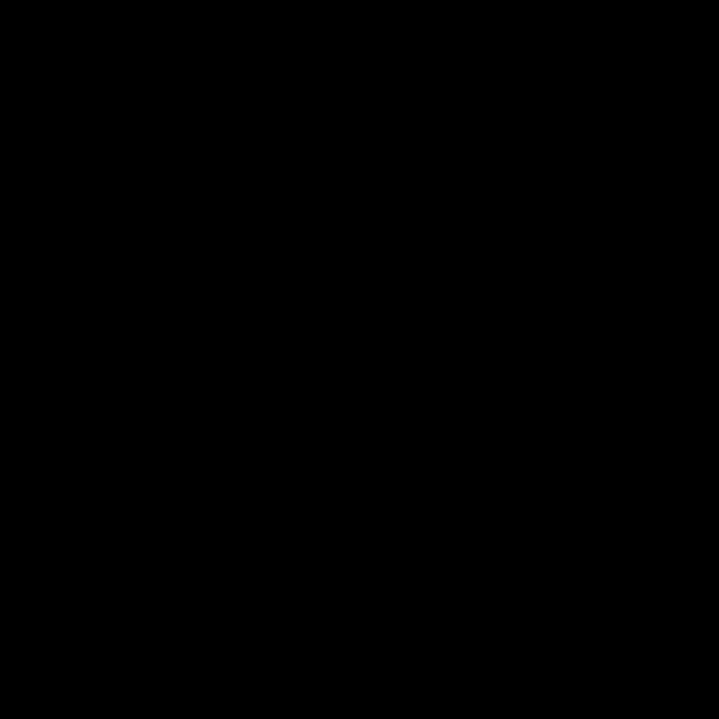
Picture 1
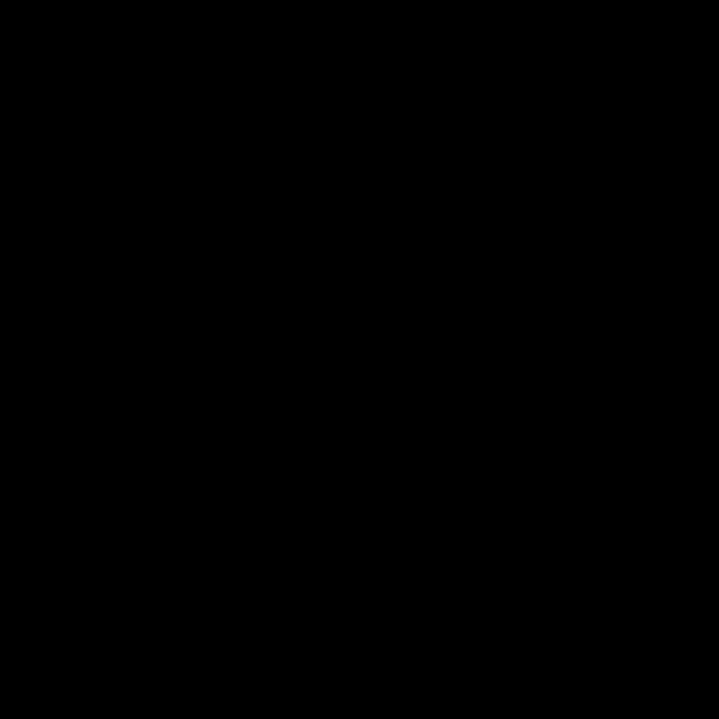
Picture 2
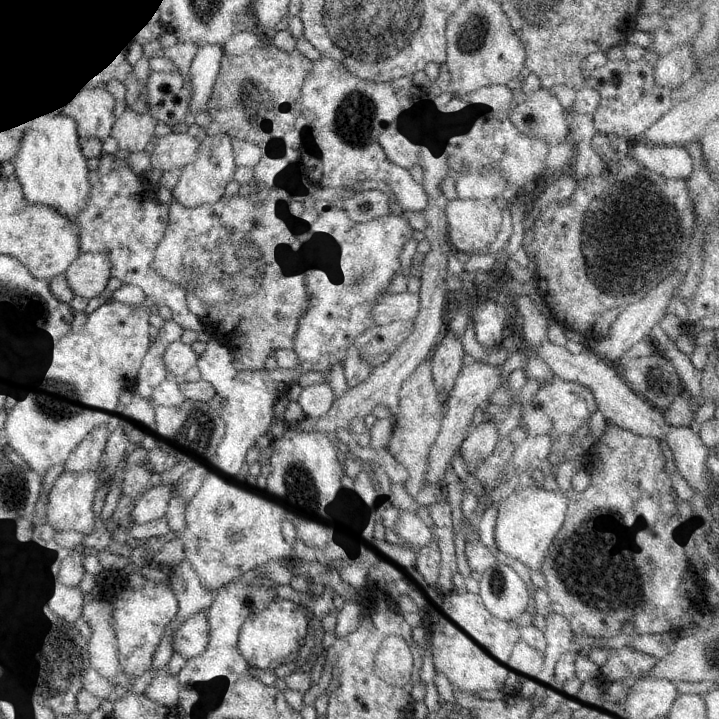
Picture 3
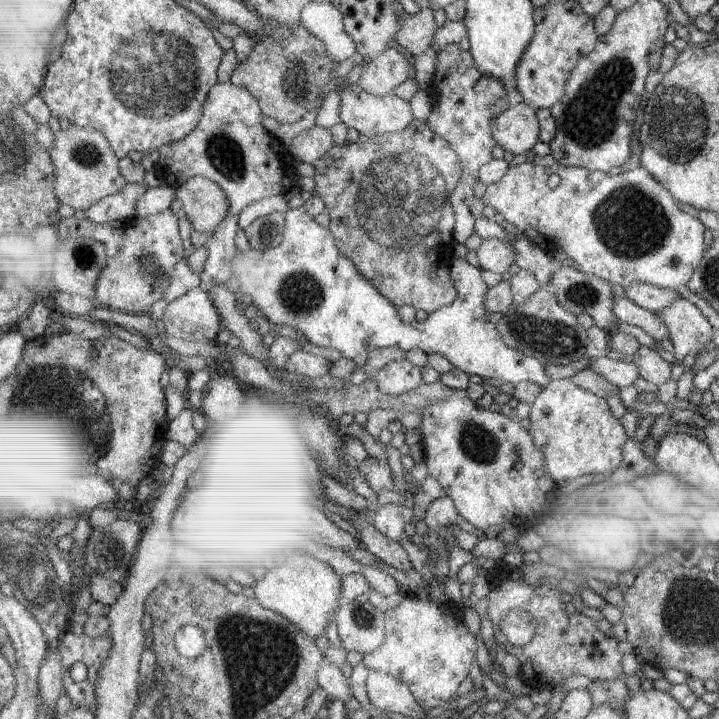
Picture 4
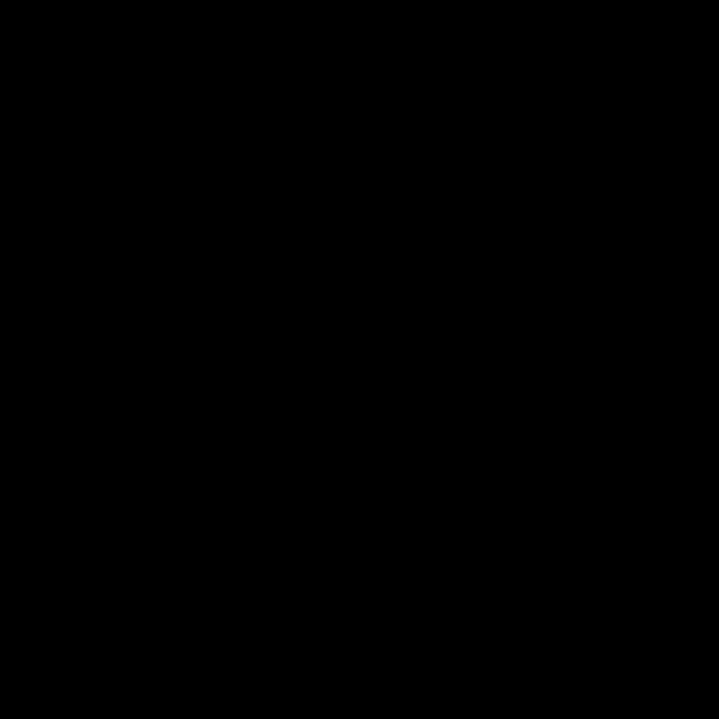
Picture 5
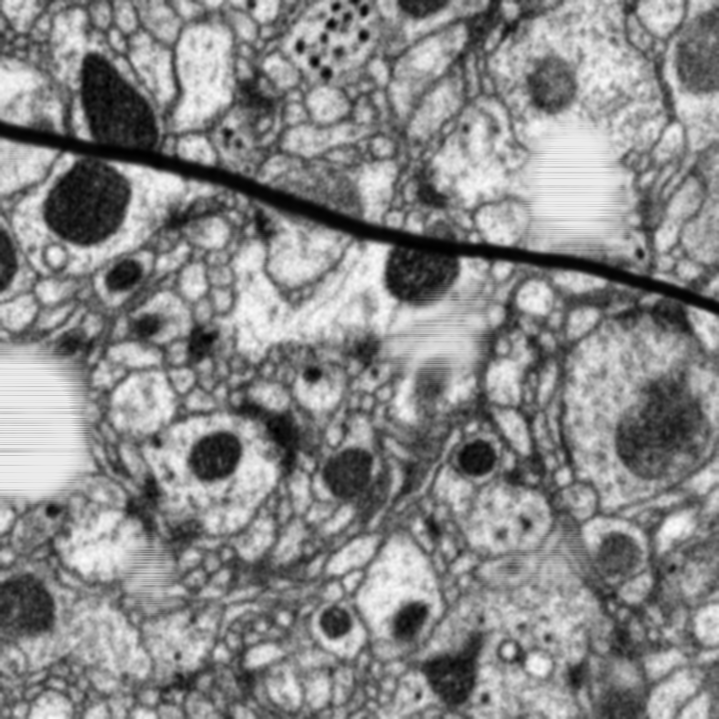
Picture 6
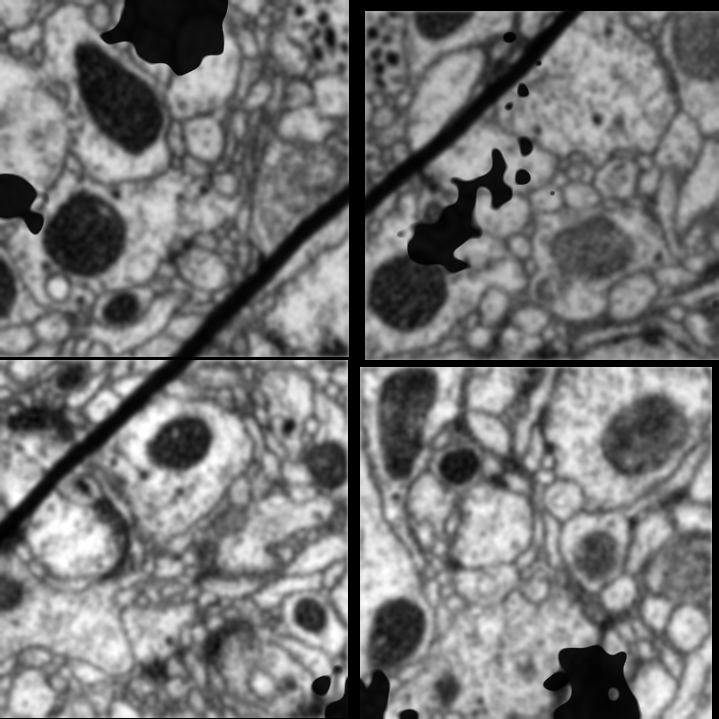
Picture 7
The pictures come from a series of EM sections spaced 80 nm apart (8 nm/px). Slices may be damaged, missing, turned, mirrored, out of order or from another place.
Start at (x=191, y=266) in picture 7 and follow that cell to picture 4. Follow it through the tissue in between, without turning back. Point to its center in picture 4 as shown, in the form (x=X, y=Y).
(x=497, y=256)

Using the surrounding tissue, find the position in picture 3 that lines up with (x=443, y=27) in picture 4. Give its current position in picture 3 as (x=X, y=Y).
(x=105, y=149)

